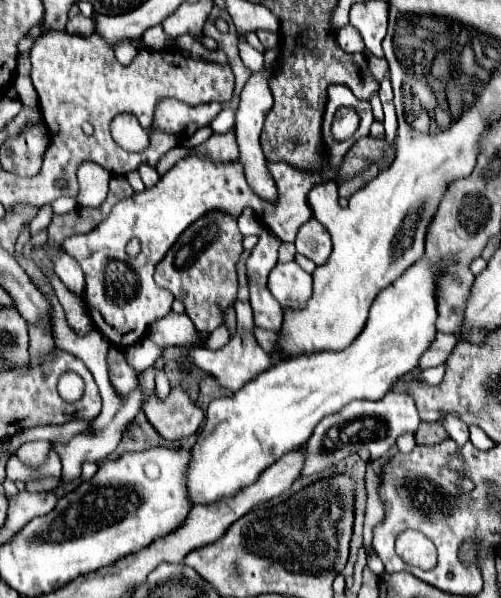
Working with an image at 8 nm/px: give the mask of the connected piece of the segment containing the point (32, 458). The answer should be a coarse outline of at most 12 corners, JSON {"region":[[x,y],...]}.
{"region":[[24,443],[16,455],[30,467],[48,455],[48,443]]}

